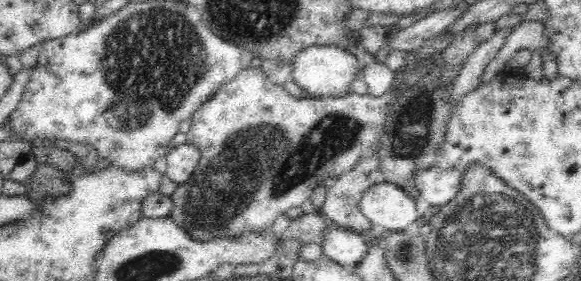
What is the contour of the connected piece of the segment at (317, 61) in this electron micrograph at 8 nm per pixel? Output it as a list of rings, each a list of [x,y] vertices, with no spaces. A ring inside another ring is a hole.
[[[335,45],[312,46],[299,52],[292,64],[291,79],[313,97],[344,97],[353,92],[351,84],[361,73],[353,53]]]

